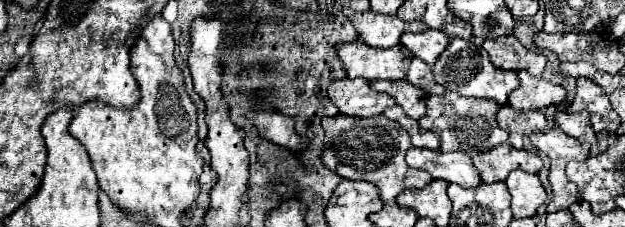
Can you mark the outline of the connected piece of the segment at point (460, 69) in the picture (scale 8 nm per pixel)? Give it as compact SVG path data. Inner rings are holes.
M452 39L450 47L438 57L438 63L432 67L434 81L444 85L450 91L458 91L460 95L466 97L482 97L482 99L492 99L498 105L508 103L510 91L518 87L518 75L514 71L498 71L492 63L486 51L482 47L466 41L466 39Z

